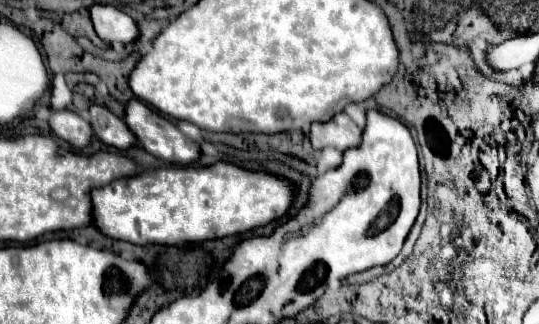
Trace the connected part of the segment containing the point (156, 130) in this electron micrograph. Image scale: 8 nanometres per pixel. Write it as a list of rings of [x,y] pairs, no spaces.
[[[139,100],[129,102],[129,106],[125,110],[125,122],[131,128],[131,132],[137,136],[137,142],[155,158],[161,158],[171,164],[191,164],[191,162],[197,162],[201,156],[201,148],[195,140],[187,138],[183,132],[179,132],[179,128],[175,124],[171,124],[169,120],[165,120],[161,114],[153,112]]]

